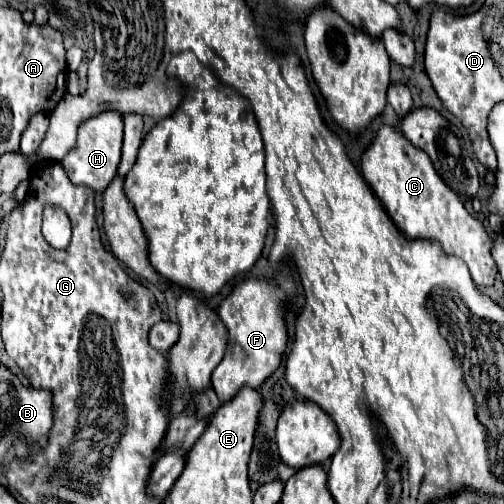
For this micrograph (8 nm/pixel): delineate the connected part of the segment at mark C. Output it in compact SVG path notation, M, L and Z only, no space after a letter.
M382 125L374 143L362 155L362 175L404 237L440 243L446 255L456 255L466 261L478 287L490 287L494 283L498 269L490 253L492 239L484 225L464 209L458 195L444 187L444 181L436 175L432 161L424 151L412 147L412 143L408 143L394 127Z

